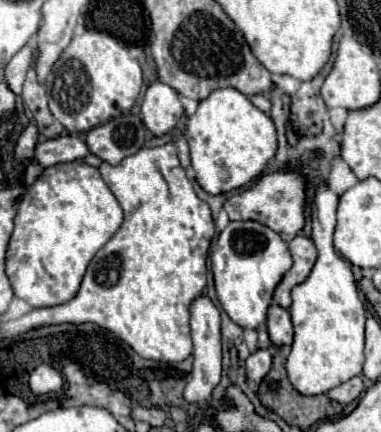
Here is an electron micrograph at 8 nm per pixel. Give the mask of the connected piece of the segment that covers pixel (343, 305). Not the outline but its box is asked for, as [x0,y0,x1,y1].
[286,185,364,395]

